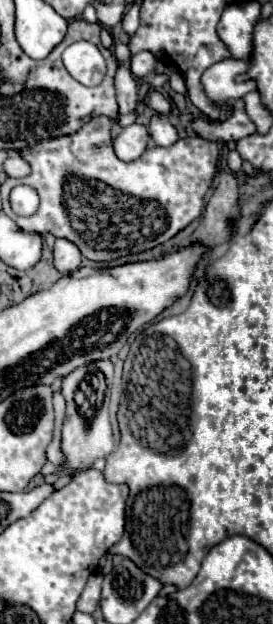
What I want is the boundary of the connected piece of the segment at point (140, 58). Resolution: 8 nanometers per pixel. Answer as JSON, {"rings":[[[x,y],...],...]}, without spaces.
{"rings":[[[139,52],[135,56],[131,56],[131,72],[137,76],[137,78],[145,78],[153,72],[157,64],[157,58],[151,54],[151,52]]]}

